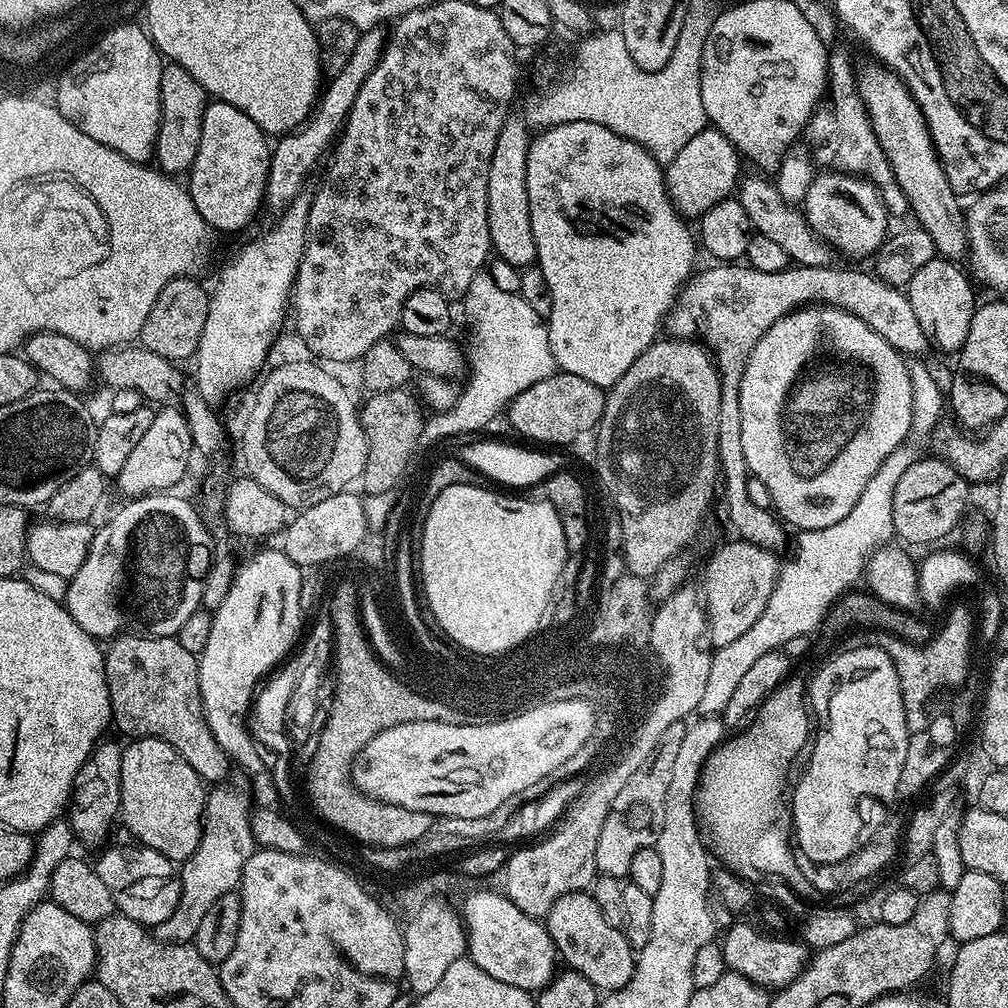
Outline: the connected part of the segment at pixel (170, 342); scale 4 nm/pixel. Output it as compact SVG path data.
M191 275L175 276L166 282L166 286L162 286L162 294L158 294L158 299L154 301L146 322L142 322L139 343L163 359L173 362L191 361L198 350L198 342L206 326L206 316L210 314L209 295L209 289L204 289Z

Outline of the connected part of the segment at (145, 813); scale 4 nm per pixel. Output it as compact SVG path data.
M141 736L133 739L129 744L132 745L127 745L122 754L119 819L122 824L124 820L129 834L132 835L129 837L135 843L144 844L150 850L158 850L158 854L173 862L186 861L190 858L190 854L194 854L194 850L198 850L198 842L202 838L206 799L205 781L200 779L194 766L190 766L190 762L186 762L186 758L182 758L178 750L174 750L174 746L158 738Z

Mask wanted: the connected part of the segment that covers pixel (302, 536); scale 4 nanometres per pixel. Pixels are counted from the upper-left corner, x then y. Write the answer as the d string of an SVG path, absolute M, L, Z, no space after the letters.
M345 490L330 498L322 498L314 506L297 511L282 533L282 550L302 570L309 570L315 564L328 564L331 560L346 557L348 548L361 541L365 514L364 501L355 496L355 491Z

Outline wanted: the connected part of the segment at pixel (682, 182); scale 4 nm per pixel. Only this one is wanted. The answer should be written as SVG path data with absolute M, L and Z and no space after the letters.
M711 126L704 128L682 150L678 158L664 168L664 185L668 188L668 197L681 217L699 218L710 206L729 199L737 191L742 179L740 172L742 157L724 135Z

